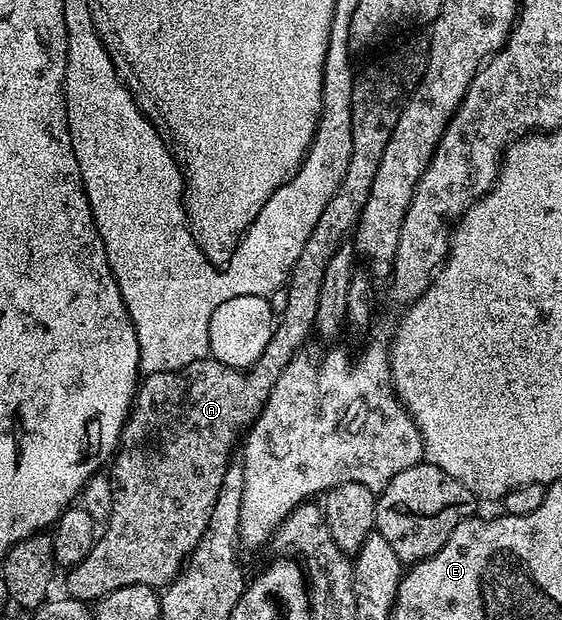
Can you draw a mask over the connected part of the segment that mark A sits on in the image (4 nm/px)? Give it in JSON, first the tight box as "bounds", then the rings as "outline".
{"bounds":[65,36,429,603],"outline":[[[429,36],[406,37],[399,45],[392,46],[387,53],[380,54],[375,61],[357,70],[352,91],[352,151],[348,171],[344,171],[340,187],[336,187],[332,199],[328,199],[324,211],[320,211],[320,219],[316,227],[312,227],[312,235],[308,235],[308,243],[304,243],[304,251],[300,251],[300,259],[296,259],[292,267],[290,280],[284,289],[286,306],[282,313],[280,309],[274,334],[258,361],[250,368],[241,370],[225,366],[208,356],[176,371],[148,373],[141,378],[134,404],[130,407],[130,416],[126,418],[122,437],[112,458],[114,466],[108,469],[110,483],[114,486],[110,520],[105,522],[103,529],[106,530],[103,533],[101,530],[92,548],[81,554],[82,562],[66,577],[65,592],[74,600],[97,603],[112,591],[133,585],[165,587],[181,573],[190,552],[206,536],[206,525],[216,507],[218,492],[232,463],[233,457],[230,456],[233,453],[235,456],[240,434],[254,424],[268,395],[272,395],[272,387],[276,387],[276,379],[280,379],[280,371],[284,371],[284,367],[288,367],[290,360],[305,346],[302,344],[306,336],[314,333],[316,303],[320,303],[324,267],[328,267],[328,259],[332,259],[336,247],[340,247],[357,226],[364,203],[368,203],[368,191],[372,191],[372,179],[376,179],[376,167],[380,167],[384,147],[388,147],[388,139],[392,139],[392,127],[396,127],[396,119],[400,119],[400,111],[404,111],[412,91],[416,91],[428,67],[429,54]]]}

